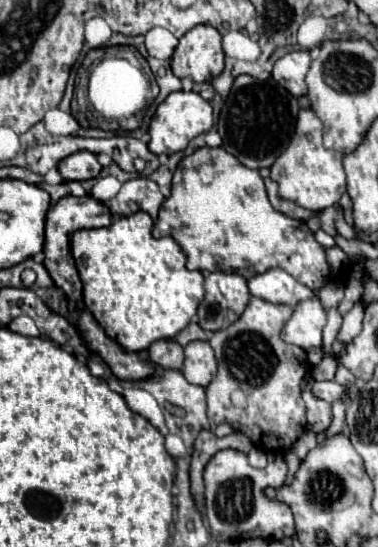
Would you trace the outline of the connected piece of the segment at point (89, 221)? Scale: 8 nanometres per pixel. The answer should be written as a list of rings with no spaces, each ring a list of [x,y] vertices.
[[[67,195],[63,199],[59,199],[57,205],[53,205],[49,211],[47,211],[47,219],[45,219],[45,247],[43,247],[43,265],[45,269],[49,271],[55,287],[59,287],[65,297],[75,303],[77,307],[81,307],[81,299],[83,299],[83,283],[79,279],[79,273],[75,269],[75,261],[73,261],[73,255],[71,255],[71,235],[79,229],[95,229],[95,227],[105,227],[109,225],[113,219],[113,215],[109,213],[109,209],[95,201],[93,197],[85,195],[85,197],[73,197],[73,195]]]

